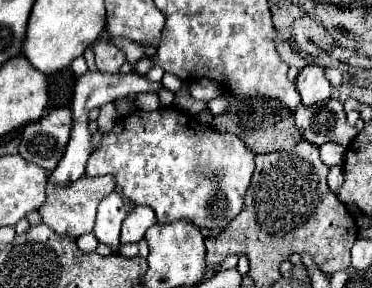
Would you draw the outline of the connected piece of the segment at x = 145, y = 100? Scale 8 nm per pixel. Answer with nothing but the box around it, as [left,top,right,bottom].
[135,92,159,110]

